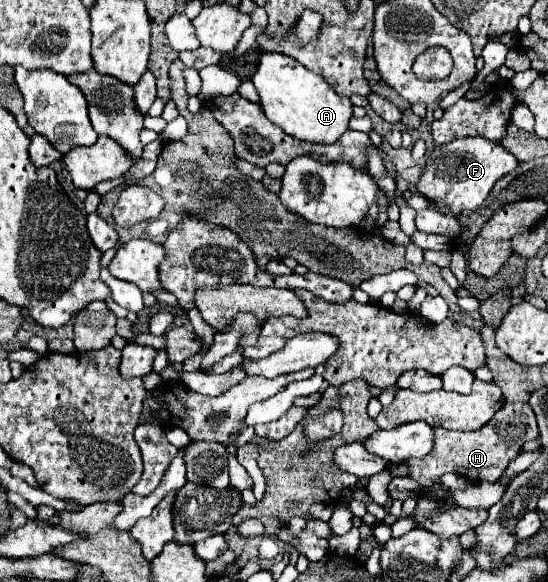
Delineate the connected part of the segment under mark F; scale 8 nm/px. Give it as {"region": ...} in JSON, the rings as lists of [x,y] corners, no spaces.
{"region":[[[481,136],[455,138],[443,146],[435,146],[429,152],[425,170],[415,182],[415,188],[421,196],[431,200],[439,208],[439,212],[461,214],[463,210],[479,208],[485,202],[493,184],[515,168],[517,158],[499,142],[491,142]]]}

